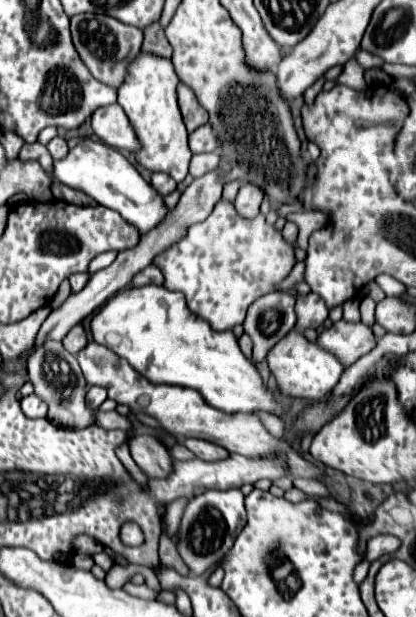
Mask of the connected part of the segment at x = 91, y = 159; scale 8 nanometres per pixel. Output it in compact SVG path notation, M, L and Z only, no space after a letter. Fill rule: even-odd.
M83 139L61 161L53 161L51 179L57 179L73 189L85 191L99 205L117 211L129 225L137 227L141 235L155 229L171 213L163 197L139 175L139 171L119 151L99 141Z

